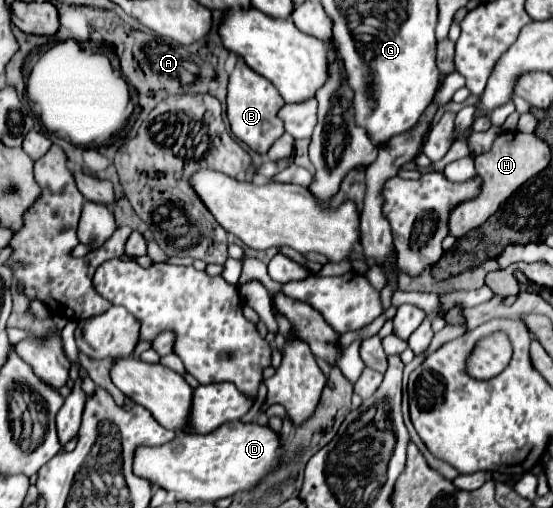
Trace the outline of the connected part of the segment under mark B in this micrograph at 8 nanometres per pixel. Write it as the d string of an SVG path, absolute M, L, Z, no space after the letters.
M244 59L236 61L236 67L230 73L230 83L228 83L226 113L228 113L232 131L240 141L244 141L250 149L254 149L258 153L266 153L272 147L272 143L284 133L284 125L276 117L278 107L282 107L282 103L284 103L284 99L278 95L276 87L272 87L272 83L268 79L262 79L262 75L258 75L256 71L250 71L250 67L246 67Z

